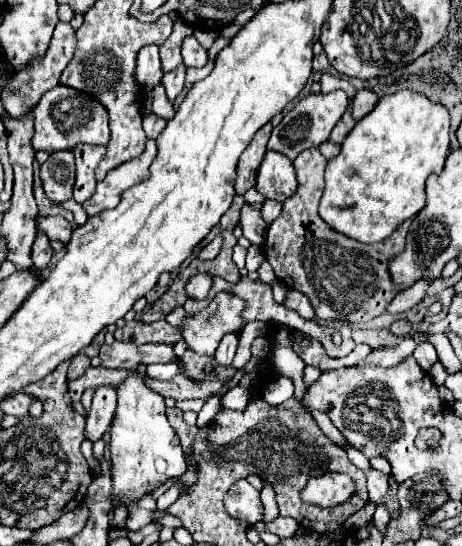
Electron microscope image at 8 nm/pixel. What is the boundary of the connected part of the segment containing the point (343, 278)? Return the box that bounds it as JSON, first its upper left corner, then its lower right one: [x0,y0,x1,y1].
[265,148,413,324]

